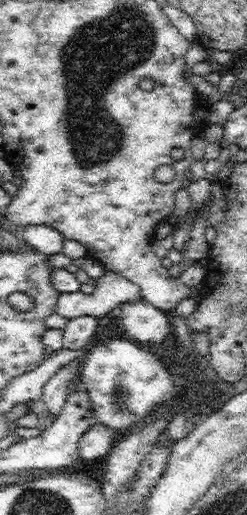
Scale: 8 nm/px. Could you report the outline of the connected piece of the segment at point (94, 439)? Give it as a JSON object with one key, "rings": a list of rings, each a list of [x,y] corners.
{"rings":[[[94,424],[77,441],[79,456],[86,459],[104,459],[115,443],[114,432],[104,424]]]}

